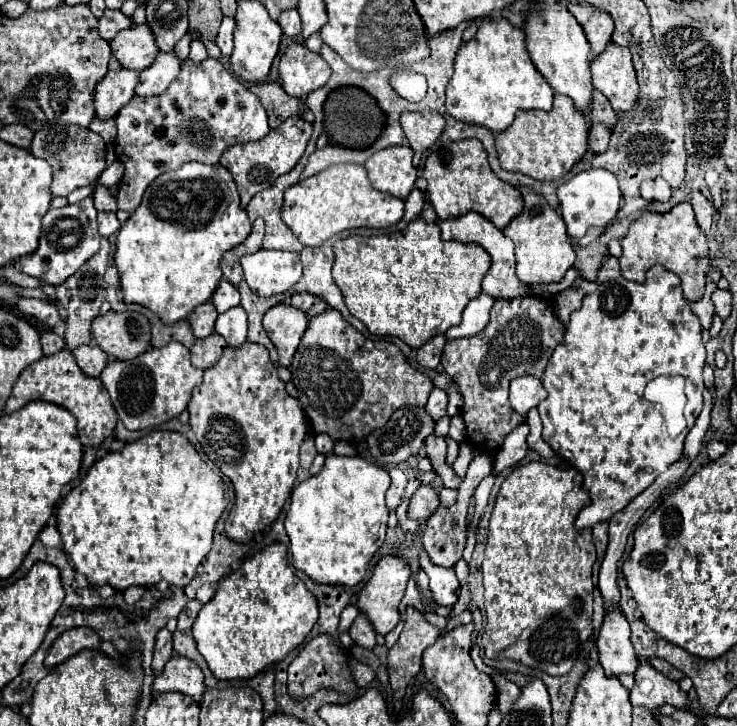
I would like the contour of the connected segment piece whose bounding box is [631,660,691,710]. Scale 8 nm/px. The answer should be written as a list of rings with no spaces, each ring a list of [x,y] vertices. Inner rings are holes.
[[[639,660],[639,668],[635,672],[635,686],[631,690],[631,704],[643,706],[647,710],[661,708],[663,704],[691,708],[687,706],[687,694],[679,688],[679,684],[649,666],[647,660]]]

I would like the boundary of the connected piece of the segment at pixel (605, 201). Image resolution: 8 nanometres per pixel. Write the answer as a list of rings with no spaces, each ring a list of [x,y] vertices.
[[[601,168],[579,172],[569,182],[557,188],[557,196],[561,200],[561,216],[567,224],[567,232],[571,238],[581,238],[589,228],[605,228],[607,224],[611,224],[621,202],[617,178]]]

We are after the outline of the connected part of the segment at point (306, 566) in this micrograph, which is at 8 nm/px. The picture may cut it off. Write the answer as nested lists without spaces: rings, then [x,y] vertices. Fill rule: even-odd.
[[[329,454],[319,474],[291,492],[285,530],[291,542],[291,564],[323,584],[355,586],[363,580],[373,554],[385,540],[385,492],[389,474],[359,456]]]

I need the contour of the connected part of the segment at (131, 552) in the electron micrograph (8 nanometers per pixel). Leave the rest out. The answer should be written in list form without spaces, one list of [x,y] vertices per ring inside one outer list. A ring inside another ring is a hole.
[[[157,430],[97,460],[81,484],[61,500],[57,528],[63,536],[63,550],[91,586],[111,584],[115,590],[125,590],[129,586],[155,586],[161,580],[171,586],[187,586],[211,550],[215,522],[225,508],[223,478],[201,460],[183,434]]]

